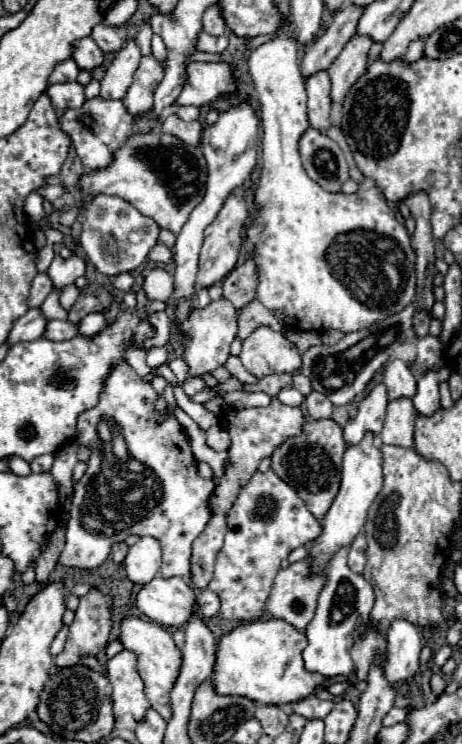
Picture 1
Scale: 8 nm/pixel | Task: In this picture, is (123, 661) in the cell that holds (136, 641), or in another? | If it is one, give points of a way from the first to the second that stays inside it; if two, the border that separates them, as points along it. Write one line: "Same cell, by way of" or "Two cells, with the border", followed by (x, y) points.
Two cells, with the border (124, 649), (131, 650), (138, 656), (138, 672), (145, 684), (146, 698), (149, 700), (150, 707)

